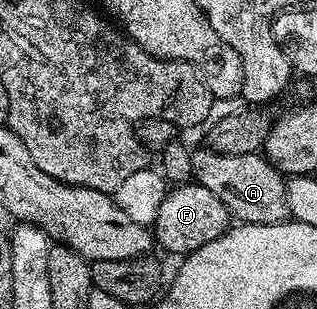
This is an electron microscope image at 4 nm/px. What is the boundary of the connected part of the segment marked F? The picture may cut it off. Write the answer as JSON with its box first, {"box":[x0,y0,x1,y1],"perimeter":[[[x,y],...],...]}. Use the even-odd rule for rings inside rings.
{"box":[155,181,231,257],"perimeter":[[[188,181],[166,190],[165,200],[163,205],[159,205],[157,214],[155,243],[176,257],[184,257],[195,249],[203,249],[207,241],[215,241],[215,237],[224,235],[230,226],[231,216],[223,201],[219,201],[219,197],[202,183]]]}

